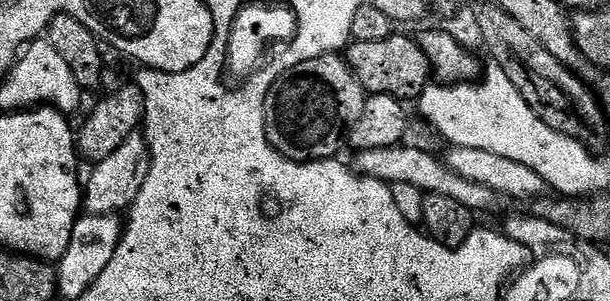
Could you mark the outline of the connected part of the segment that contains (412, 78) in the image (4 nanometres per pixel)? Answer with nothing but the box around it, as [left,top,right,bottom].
[344,33,432,101]

